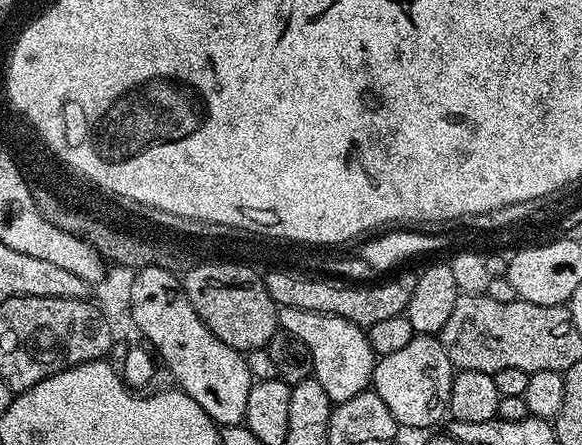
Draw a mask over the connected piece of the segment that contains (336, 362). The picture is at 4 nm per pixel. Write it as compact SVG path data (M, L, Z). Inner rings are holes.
M288 306L278 307L277 322L286 333L309 344L315 369L313 376L321 384L321 388L325 388L331 403L349 400L372 385L377 355L371 351L364 327L354 326L349 320L332 314L318 314Z

